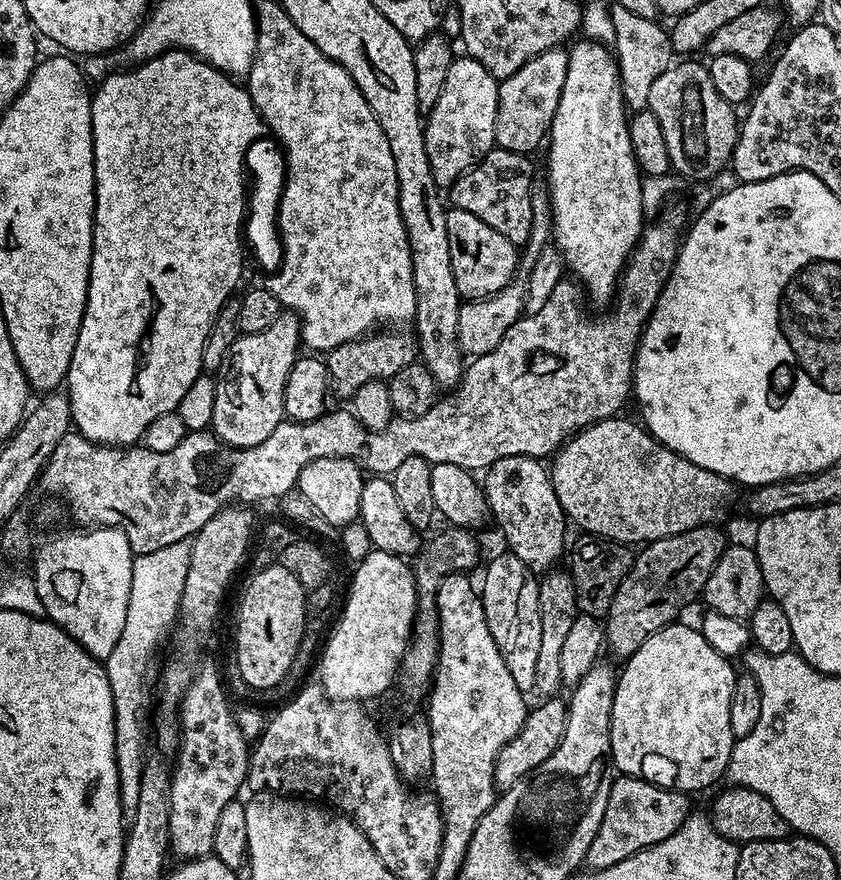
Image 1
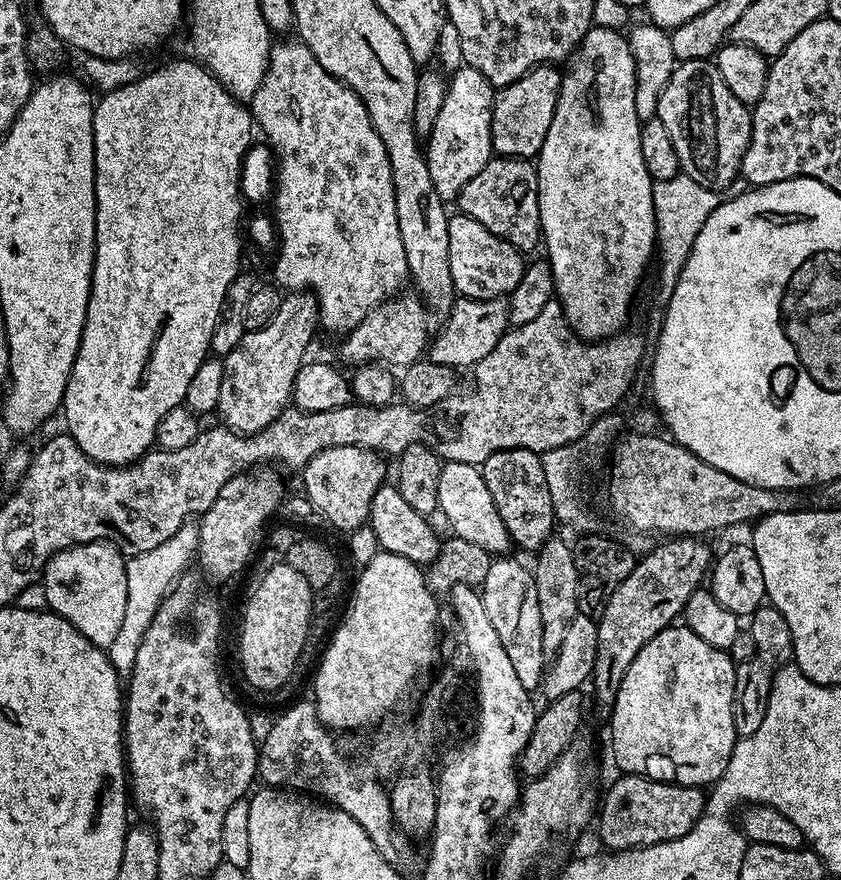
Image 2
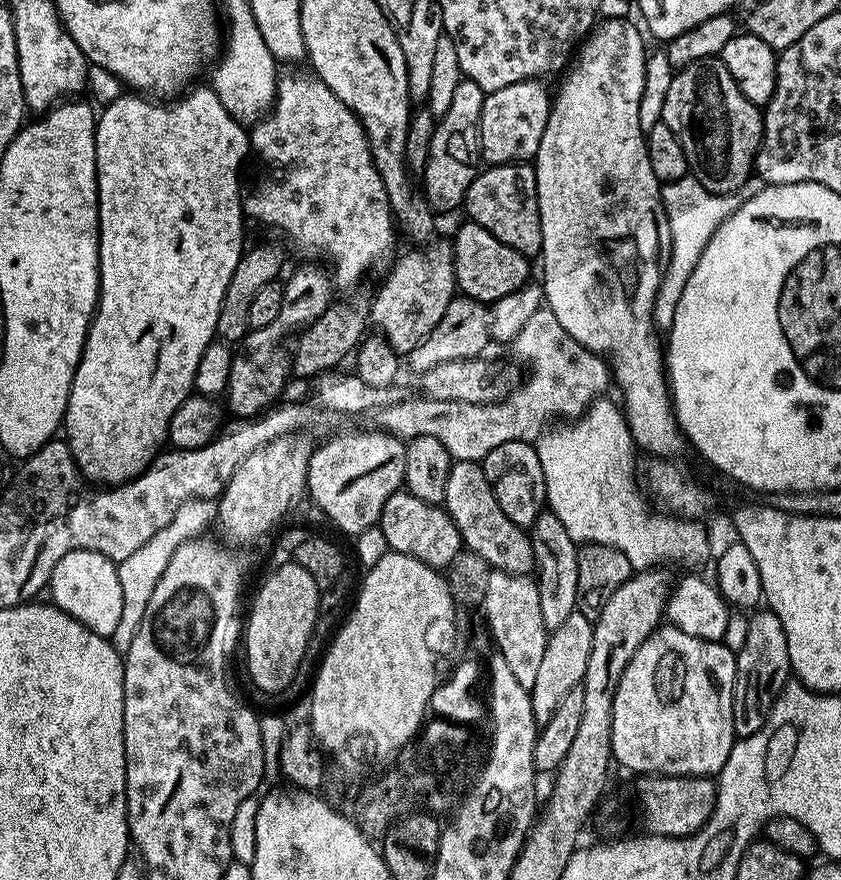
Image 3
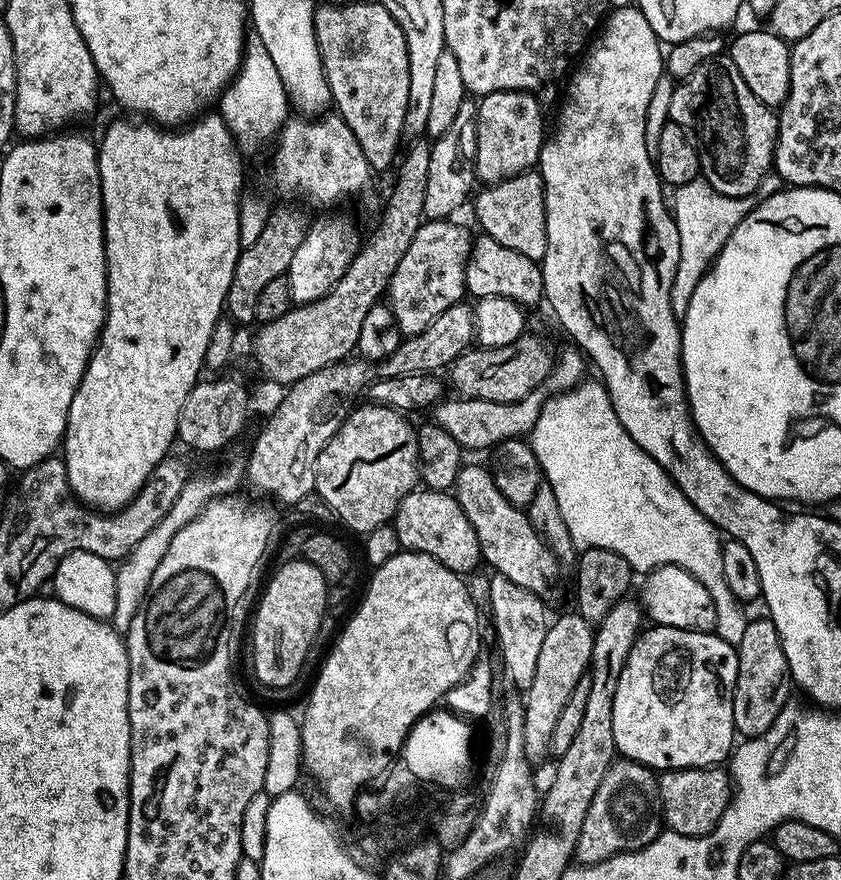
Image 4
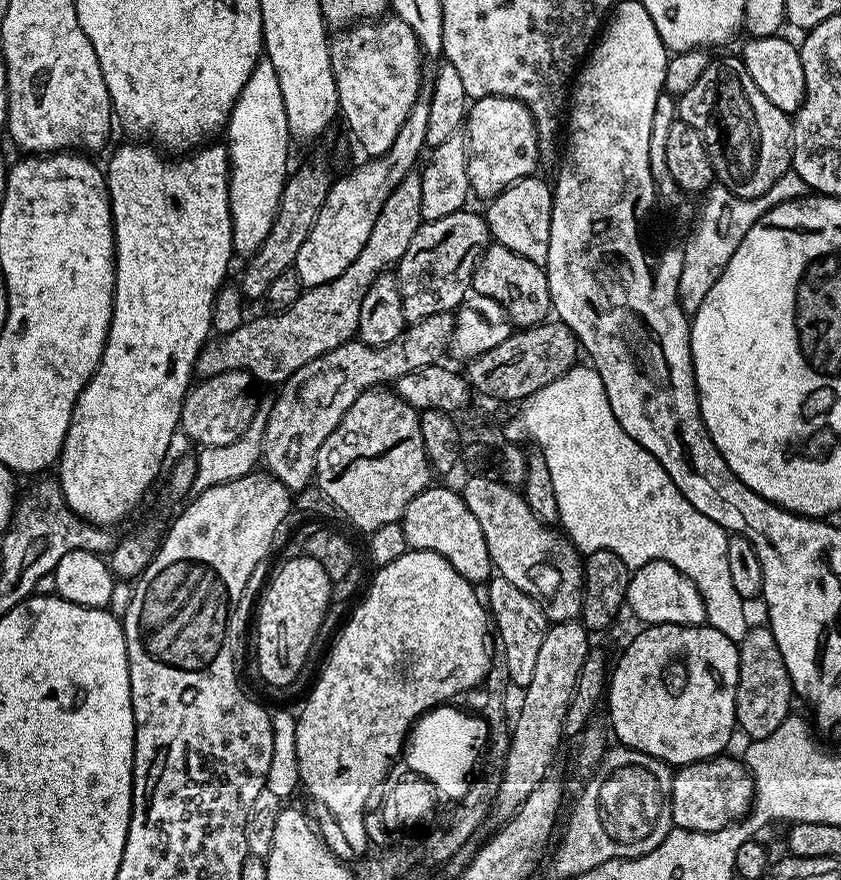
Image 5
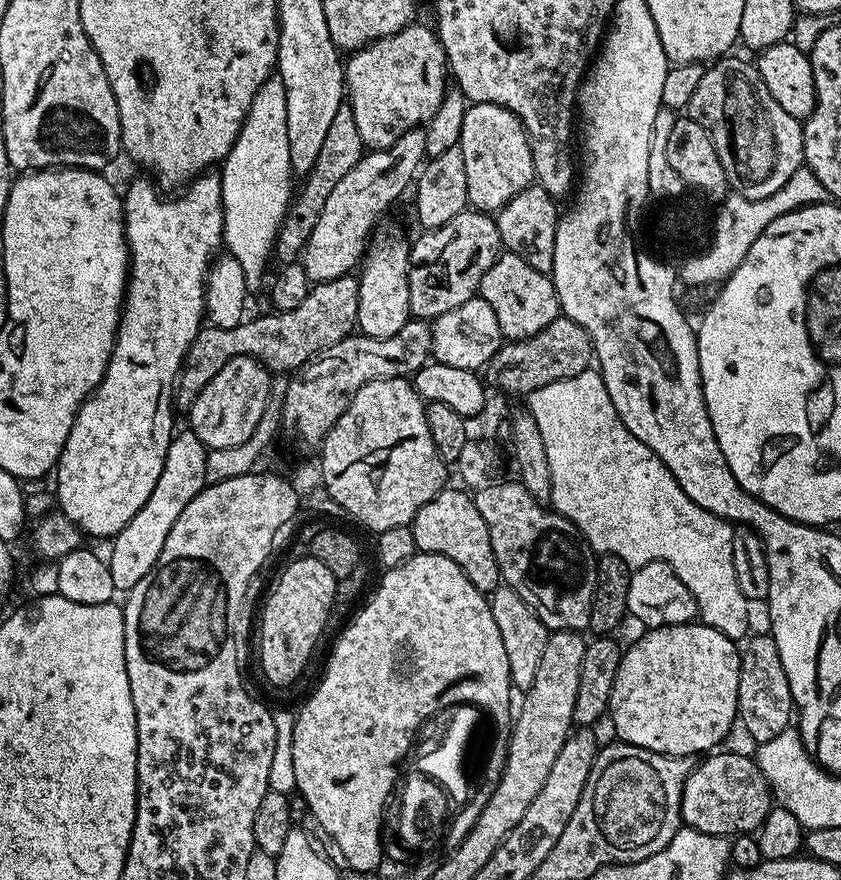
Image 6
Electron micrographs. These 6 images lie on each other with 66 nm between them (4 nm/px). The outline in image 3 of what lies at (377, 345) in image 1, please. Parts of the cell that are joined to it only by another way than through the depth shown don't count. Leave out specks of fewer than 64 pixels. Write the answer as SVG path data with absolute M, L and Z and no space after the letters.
M446 239L429 243L425 252L408 252L388 272L384 285L376 292L370 308L375 331L387 340L397 354L414 350L442 322L446 306L457 295L456 267L452 261L452 245Z

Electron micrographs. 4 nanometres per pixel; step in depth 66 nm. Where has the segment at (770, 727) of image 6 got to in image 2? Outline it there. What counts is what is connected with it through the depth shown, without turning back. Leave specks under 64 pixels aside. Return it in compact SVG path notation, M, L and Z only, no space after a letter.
M761 606L758 611L752 613L750 623L752 623L750 644L754 652L756 648L756 656L749 655L736 664L732 721L737 737L754 734L754 730L762 726L762 718L766 718L766 706L770 698L772 679L781 663L789 659L792 650L790 626L786 626L786 618L777 608Z

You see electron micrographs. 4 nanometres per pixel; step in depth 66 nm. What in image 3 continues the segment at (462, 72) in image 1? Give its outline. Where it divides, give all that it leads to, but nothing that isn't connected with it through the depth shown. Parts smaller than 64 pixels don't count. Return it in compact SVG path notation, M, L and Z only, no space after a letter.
M464 78L454 92L450 108L444 116L437 119L428 161L422 173L422 191L437 213L443 214L452 212L455 208L459 209L463 205L466 190L470 190L470 182L474 182L478 171L480 111L485 95L478 82Z

